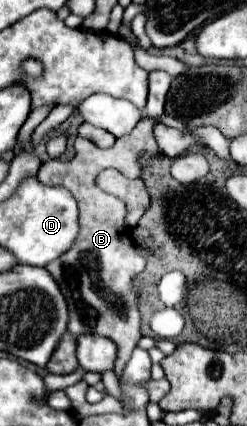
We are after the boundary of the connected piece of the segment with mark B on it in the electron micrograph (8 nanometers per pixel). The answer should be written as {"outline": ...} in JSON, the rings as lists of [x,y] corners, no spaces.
{"outline":[[[143,118],[133,130],[133,134],[117,138],[115,146],[111,148],[99,148],[85,138],[77,138],[75,156],[71,160],[47,160],[37,172],[37,180],[41,184],[63,186],[77,200],[81,232],[71,250],[67,250],[61,258],[45,266],[67,298],[71,316],[69,332],[73,336],[101,334],[111,338],[119,346],[119,358],[115,362],[117,376],[123,376],[123,368],[141,338],[141,314],[137,308],[139,296],[135,292],[133,280],[145,270],[151,252],[135,246],[131,228],[125,224],[125,204],[119,198],[99,190],[99,186],[95,184],[95,176],[105,168],[115,168],[126,177],[140,178],[143,170],[141,156],[159,154],[159,146],[153,136],[155,124],[157,120]]]}

